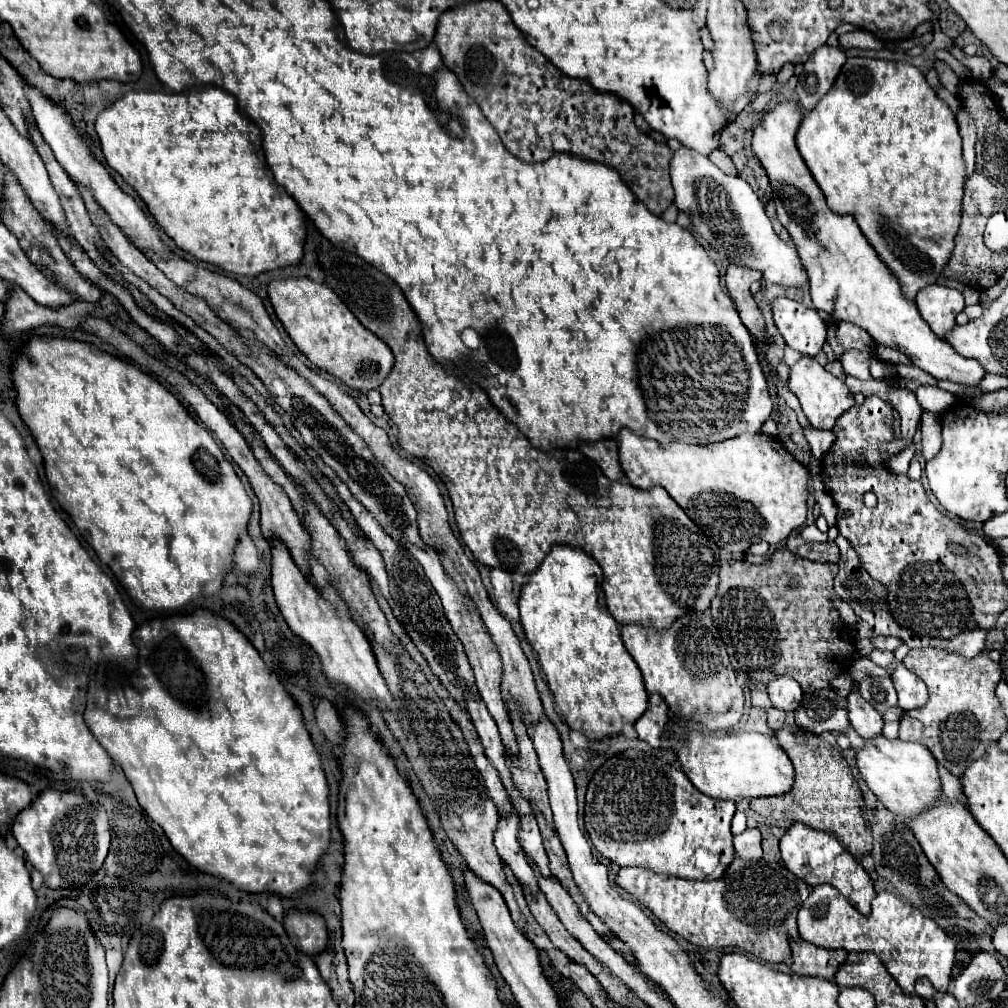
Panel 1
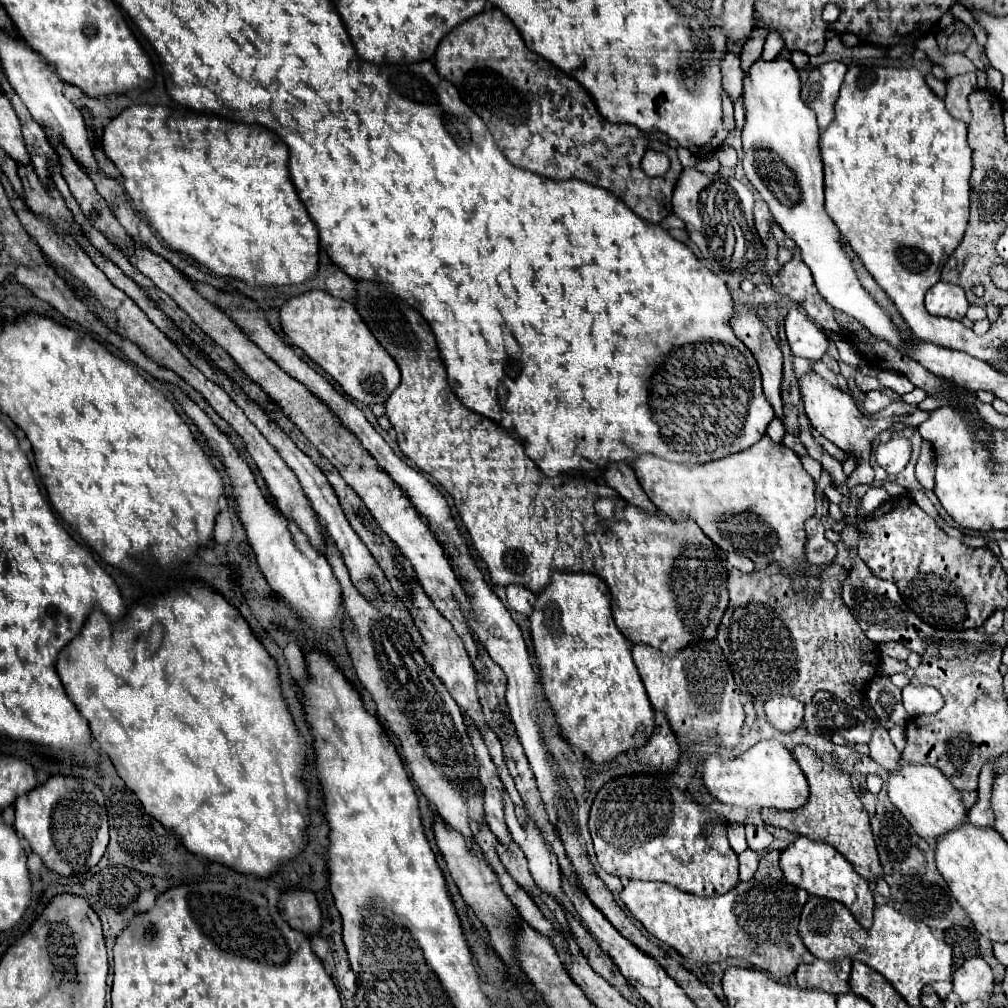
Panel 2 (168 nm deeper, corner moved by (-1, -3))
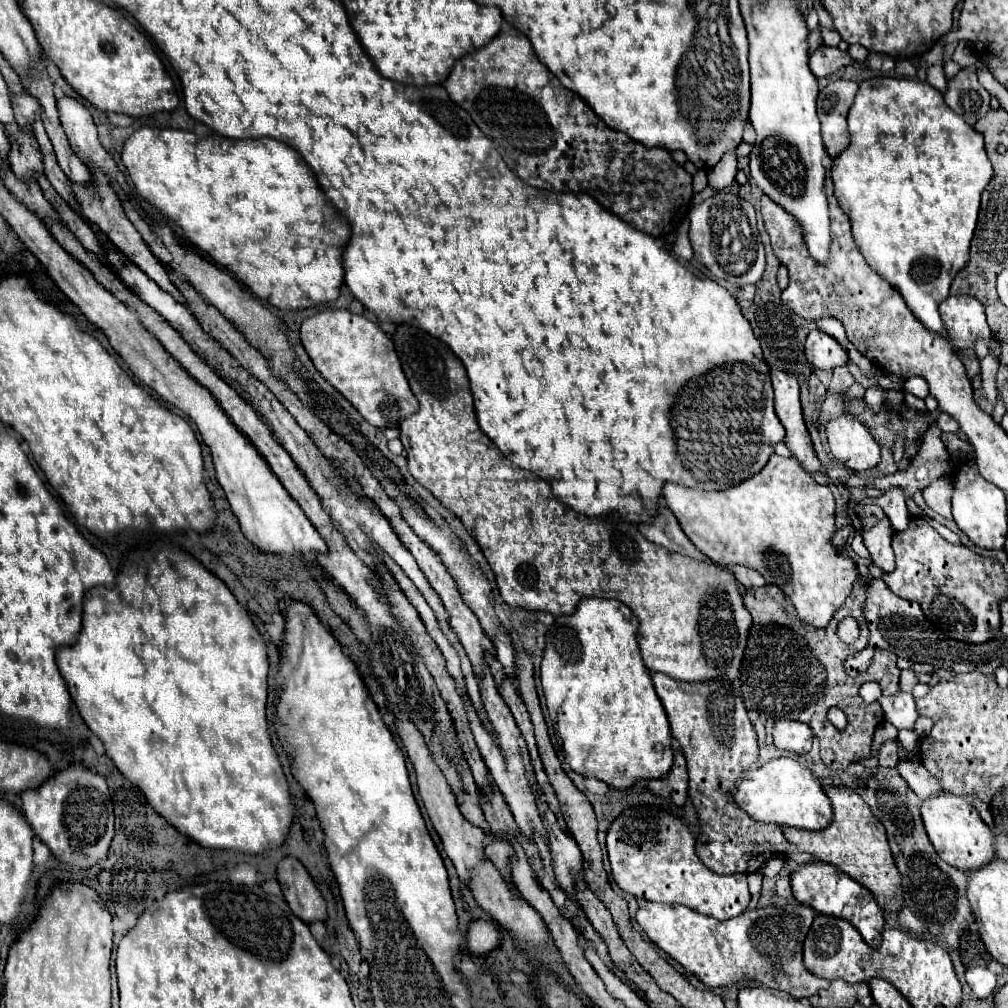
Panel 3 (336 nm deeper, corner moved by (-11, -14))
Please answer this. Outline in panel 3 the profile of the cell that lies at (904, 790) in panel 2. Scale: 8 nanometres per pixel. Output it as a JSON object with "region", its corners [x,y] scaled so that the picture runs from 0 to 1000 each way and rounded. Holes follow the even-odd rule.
{"region":[[[939,785],[930,787],[916,795],[914,811],[916,811],[918,824],[922,828],[922,834],[926,836],[930,848],[938,856],[941,856],[953,864],[963,864],[963,862],[969,862],[969,860],[981,856],[987,850],[983,822],[975,816],[969,803],[963,799],[963,795],[959,791],[945,789]]]}

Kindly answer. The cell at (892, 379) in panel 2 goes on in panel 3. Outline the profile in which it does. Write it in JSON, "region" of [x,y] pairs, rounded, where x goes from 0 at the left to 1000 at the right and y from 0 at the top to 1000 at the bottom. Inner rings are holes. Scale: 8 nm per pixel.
{"region":[[[904,374],[898,378],[898,384],[896,384],[900,390],[912,394],[912,396],[918,396],[922,392],[922,386],[920,386],[920,380],[916,380],[916,376],[912,374]]]}

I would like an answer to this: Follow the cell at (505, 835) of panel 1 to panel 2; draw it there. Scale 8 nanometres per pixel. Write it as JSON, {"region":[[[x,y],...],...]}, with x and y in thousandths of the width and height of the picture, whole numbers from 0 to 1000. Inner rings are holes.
{"region":[[[461,710],[463,728],[467,732],[467,738],[471,742],[471,754],[475,758],[475,776],[479,778],[479,800],[481,800],[481,812],[487,821],[487,825],[493,829],[493,833],[501,839],[507,837],[507,827],[503,823],[503,817],[499,813],[499,792],[497,792],[497,774],[493,770],[491,758],[487,756],[485,744],[475,728],[475,722]]]}

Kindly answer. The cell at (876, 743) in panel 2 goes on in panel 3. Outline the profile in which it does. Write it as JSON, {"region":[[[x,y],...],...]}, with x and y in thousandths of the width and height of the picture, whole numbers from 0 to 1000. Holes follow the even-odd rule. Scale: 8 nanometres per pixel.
{"region":[[[892,755],[890,761],[892,769],[900,775],[900,779],[914,791],[920,793],[928,787],[934,787],[934,779],[922,769],[922,765],[918,761],[914,761],[914,757],[908,755]]]}

